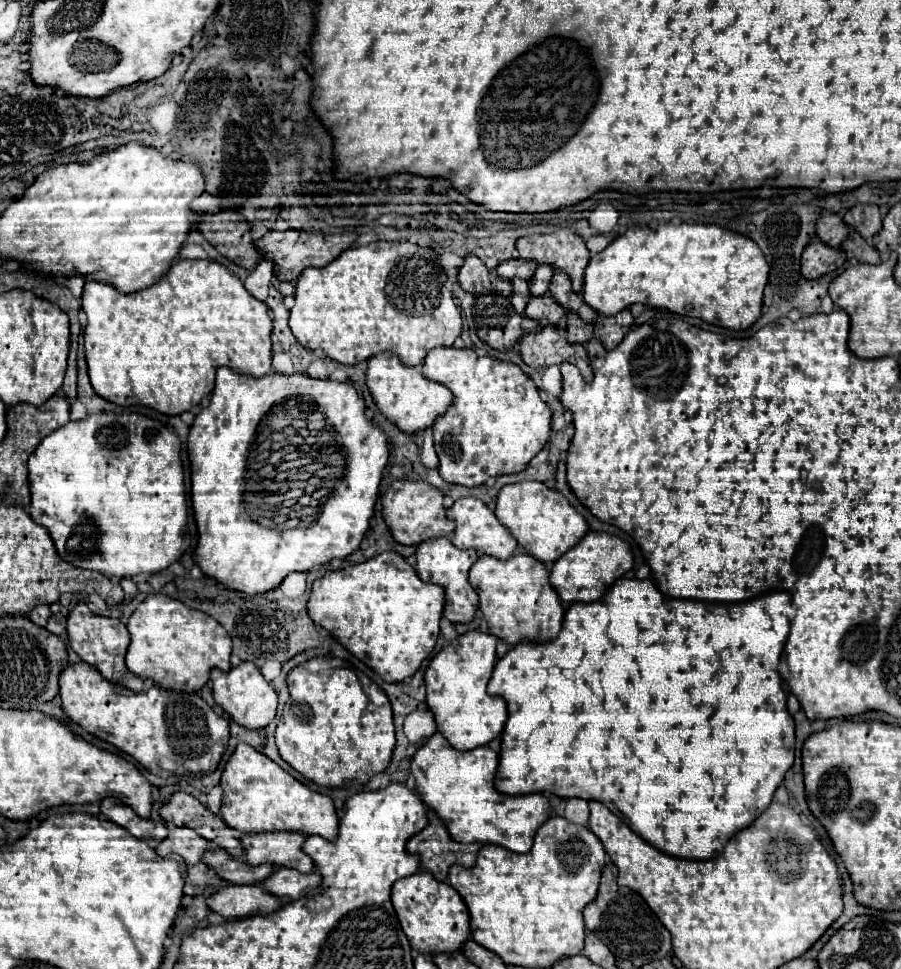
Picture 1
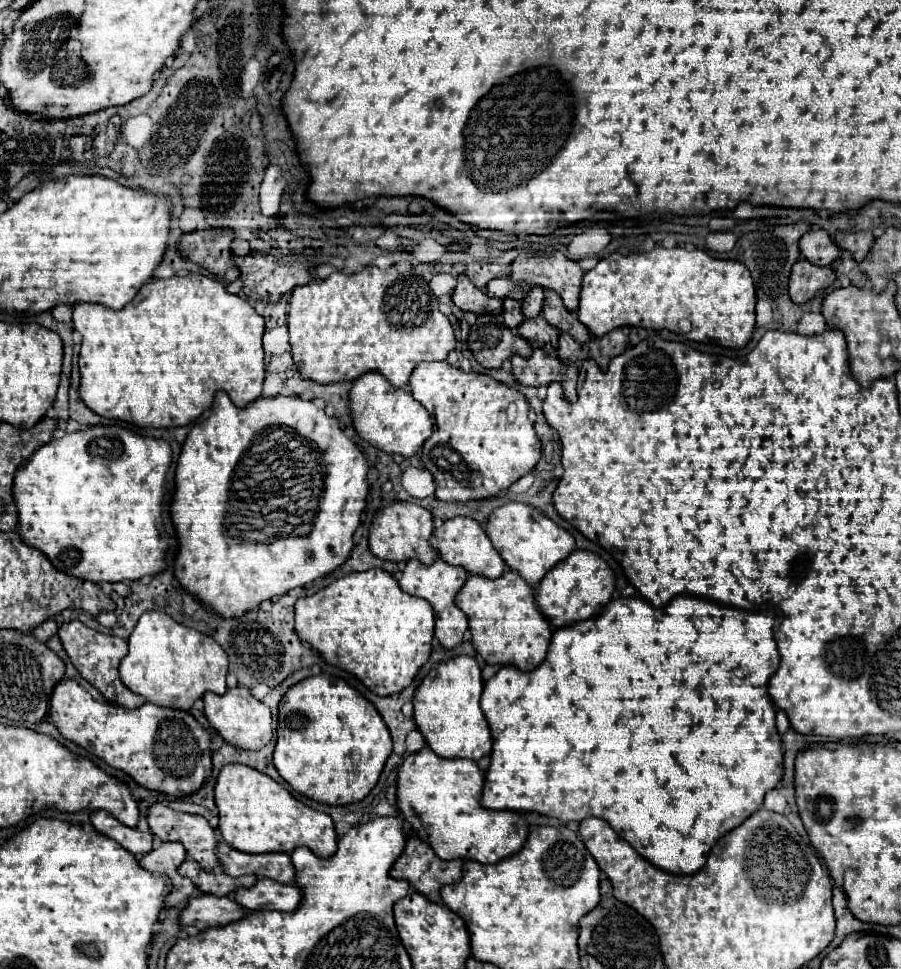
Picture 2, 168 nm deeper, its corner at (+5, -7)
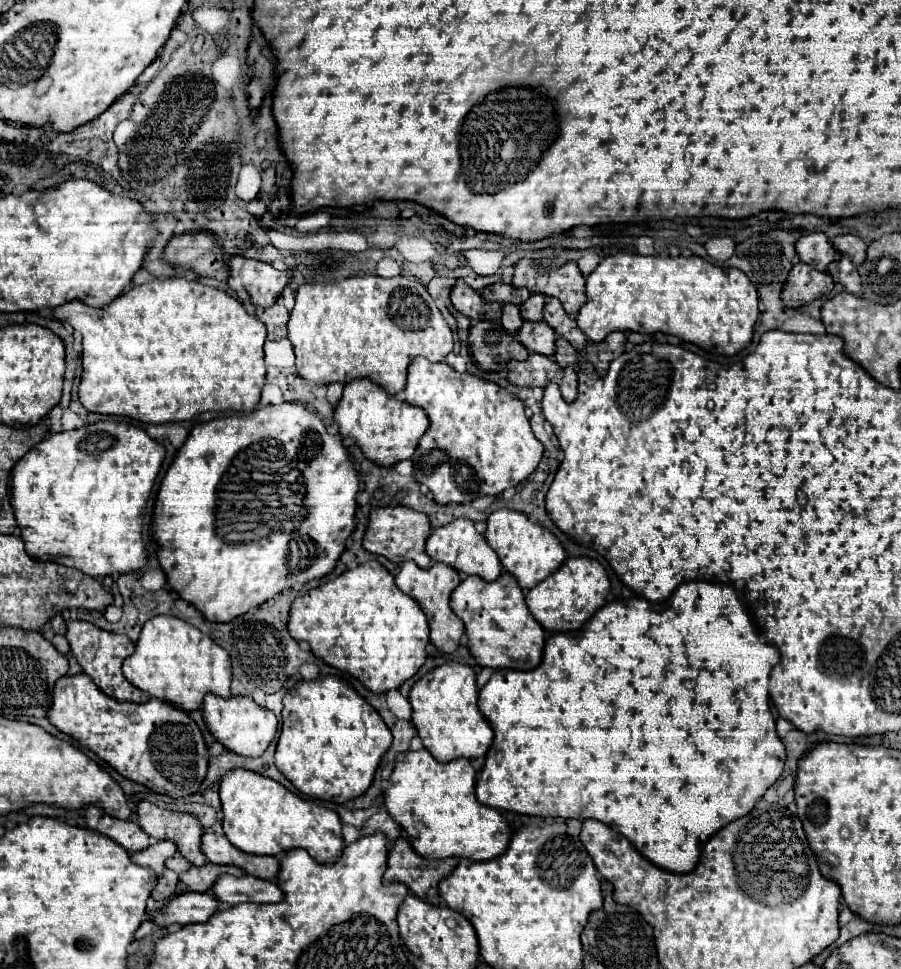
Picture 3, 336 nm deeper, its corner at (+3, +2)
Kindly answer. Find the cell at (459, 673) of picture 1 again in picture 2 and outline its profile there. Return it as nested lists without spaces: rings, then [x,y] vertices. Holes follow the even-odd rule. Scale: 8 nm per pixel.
[[[455,655],[433,669],[417,687],[413,695],[415,723],[423,733],[427,745],[441,757],[447,759],[481,759],[491,753],[493,739],[487,719],[479,707],[483,693],[481,667],[471,655]]]

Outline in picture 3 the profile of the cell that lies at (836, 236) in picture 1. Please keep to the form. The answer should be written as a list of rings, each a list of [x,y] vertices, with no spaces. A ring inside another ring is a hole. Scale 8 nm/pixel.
[[[813,232],[813,234],[803,234],[797,240],[797,256],[801,262],[813,266],[819,272],[825,272],[831,262],[837,262],[841,254],[831,246],[827,236],[823,232]]]

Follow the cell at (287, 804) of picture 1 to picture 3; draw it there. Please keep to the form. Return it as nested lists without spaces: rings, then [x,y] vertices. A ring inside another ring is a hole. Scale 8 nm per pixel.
[[[241,768],[231,770],[221,780],[219,794],[223,804],[223,832],[235,848],[257,856],[277,856],[279,852],[287,852],[291,848],[303,848],[321,864],[333,864],[337,862],[337,858],[341,858],[345,842],[341,838],[341,820],[333,810],[317,806],[315,802],[289,792],[285,786],[281,786],[271,778]]]

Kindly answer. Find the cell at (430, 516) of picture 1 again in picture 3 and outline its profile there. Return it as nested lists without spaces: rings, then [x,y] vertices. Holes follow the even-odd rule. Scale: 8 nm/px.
[[[395,506],[395,508],[375,508],[369,516],[369,526],[363,536],[363,548],[371,554],[385,556],[387,560],[395,564],[403,564],[407,560],[413,560],[419,568],[429,568],[431,558],[425,552],[425,540],[431,532],[431,524],[427,514],[419,514],[411,508],[405,506]]]

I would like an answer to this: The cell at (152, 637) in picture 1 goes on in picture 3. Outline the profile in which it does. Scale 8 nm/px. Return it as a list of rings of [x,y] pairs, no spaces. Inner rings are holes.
[[[155,616],[145,622],[139,642],[135,644],[135,654],[123,662],[123,674],[151,698],[175,704],[185,712],[199,710],[205,694],[231,698],[229,684],[233,674],[227,650],[175,616]]]

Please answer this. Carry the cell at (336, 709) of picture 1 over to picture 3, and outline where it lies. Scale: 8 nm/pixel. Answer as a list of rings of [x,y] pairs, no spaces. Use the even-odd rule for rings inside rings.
[[[335,676],[301,680],[283,696],[283,724],[275,766],[305,796],[327,802],[349,802],[361,796],[391,746],[391,730],[347,682]]]

